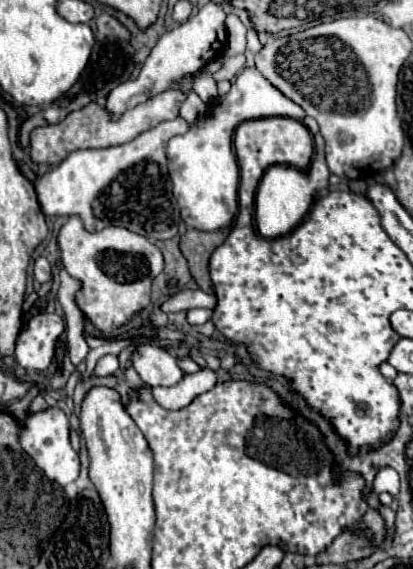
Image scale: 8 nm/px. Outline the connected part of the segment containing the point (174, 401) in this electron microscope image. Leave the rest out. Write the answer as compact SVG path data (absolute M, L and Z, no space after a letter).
M202 368L196 374L184 376L176 386L152 387L152 396L158 404L162 404L168 410L180 410L188 406L196 396L212 390L218 382L218 374L212 368Z

